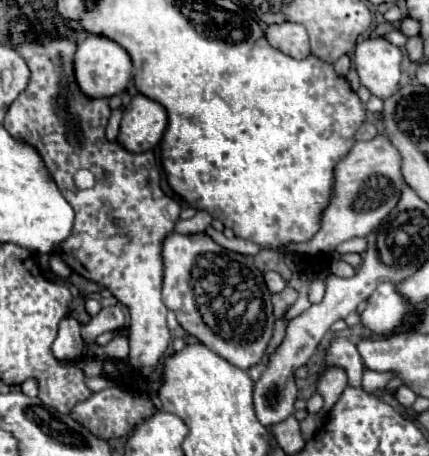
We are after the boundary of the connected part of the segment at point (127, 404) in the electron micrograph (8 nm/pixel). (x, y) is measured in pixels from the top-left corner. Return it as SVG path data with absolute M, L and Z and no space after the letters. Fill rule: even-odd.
M112 386L112 388L106 388L106 390L94 392L84 402L78 402L70 410L70 418L74 418L76 422L80 422L88 430L92 430L92 434L96 434L98 438L110 440L110 438L128 436L136 426L140 426L142 422L146 422L154 412L156 412L156 406L148 398L140 398L140 396L130 394L128 390Z

